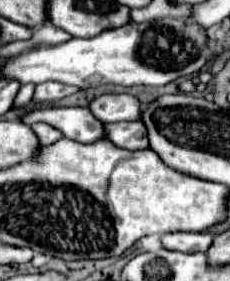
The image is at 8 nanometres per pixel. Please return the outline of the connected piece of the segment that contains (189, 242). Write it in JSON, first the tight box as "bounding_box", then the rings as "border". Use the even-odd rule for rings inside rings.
{"bounding_box":[163,232,213,252],"border":[[[173,232],[163,236],[163,246],[167,250],[179,250],[179,252],[207,252],[209,244],[213,242],[213,236],[209,232],[195,232],[195,234],[185,234],[185,232]]]}

